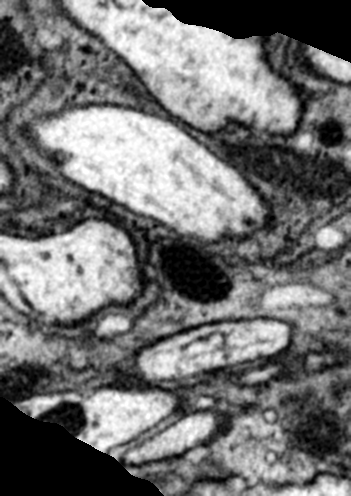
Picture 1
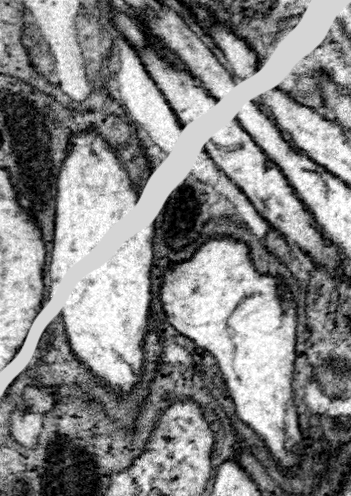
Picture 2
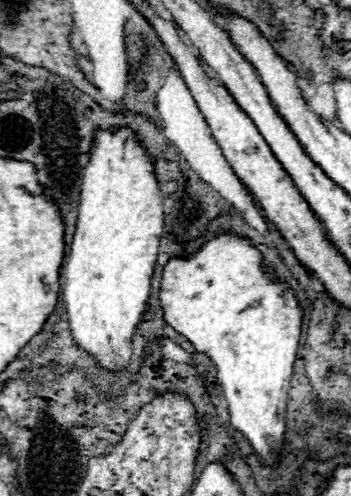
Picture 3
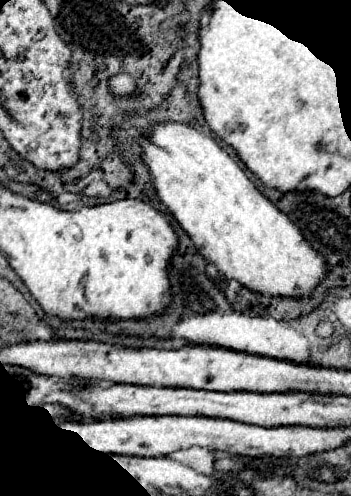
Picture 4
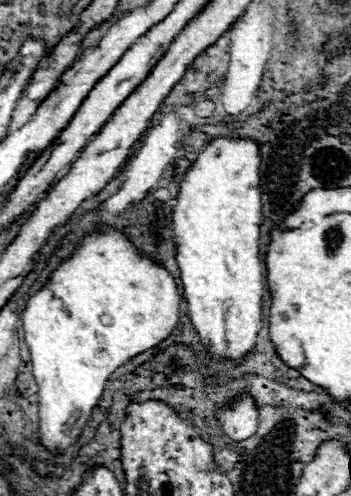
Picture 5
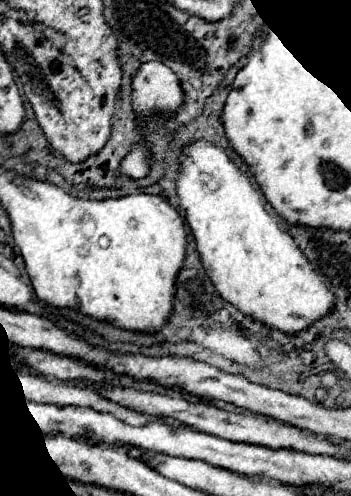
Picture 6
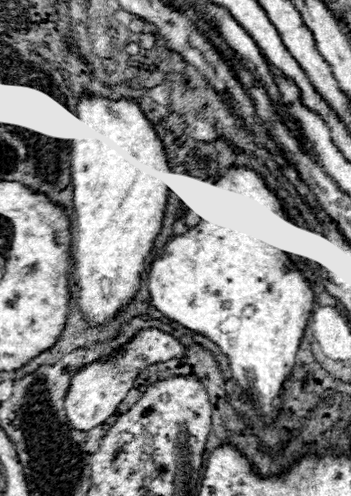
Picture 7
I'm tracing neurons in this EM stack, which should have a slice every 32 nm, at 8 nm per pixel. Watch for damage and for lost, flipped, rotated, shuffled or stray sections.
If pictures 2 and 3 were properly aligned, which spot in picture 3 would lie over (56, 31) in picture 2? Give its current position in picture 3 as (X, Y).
(99, 35)

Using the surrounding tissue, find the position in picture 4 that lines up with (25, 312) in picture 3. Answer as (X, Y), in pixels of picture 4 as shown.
(224, 94)

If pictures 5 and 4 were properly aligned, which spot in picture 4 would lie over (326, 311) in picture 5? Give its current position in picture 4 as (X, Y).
(262, 102)

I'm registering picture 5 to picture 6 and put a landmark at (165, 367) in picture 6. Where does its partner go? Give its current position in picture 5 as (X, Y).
(84, 181)

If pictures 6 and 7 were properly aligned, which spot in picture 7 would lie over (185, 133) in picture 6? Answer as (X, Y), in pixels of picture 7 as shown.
(95, 346)

